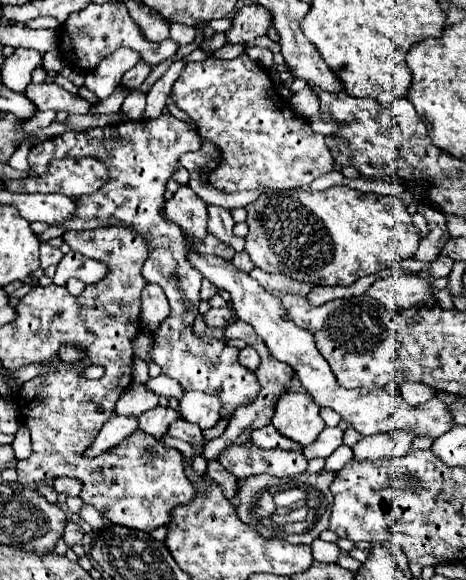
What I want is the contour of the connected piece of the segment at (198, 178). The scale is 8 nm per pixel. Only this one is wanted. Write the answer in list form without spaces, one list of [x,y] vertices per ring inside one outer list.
[[[201,144],[201,148],[197,152],[189,152],[183,154],[179,158],[179,164],[191,174],[189,186],[207,202],[207,204],[217,204],[223,206],[225,210],[233,210],[239,206],[247,206],[251,202],[255,202],[261,194],[265,193],[265,189],[254,191],[241,191],[237,194],[223,194],[219,190],[215,190],[209,184],[209,172],[213,172],[217,168],[217,162],[221,162],[221,152],[217,152],[213,148],[213,144]]]

